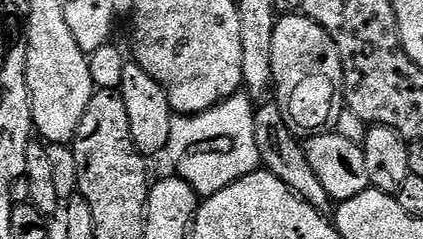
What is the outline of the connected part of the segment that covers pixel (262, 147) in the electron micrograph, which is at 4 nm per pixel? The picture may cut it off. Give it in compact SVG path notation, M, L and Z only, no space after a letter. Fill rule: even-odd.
M278 103L267 104L260 104L255 111L255 138L262 168L266 172L277 175L277 179L281 179L281 183L288 185L302 201L309 203L318 213L334 214L337 208L336 202L331 200L329 191L325 191L321 179L317 179L316 172L309 165L309 159L303 150L304 142L295 138L296 130L283 116L283 108Z

